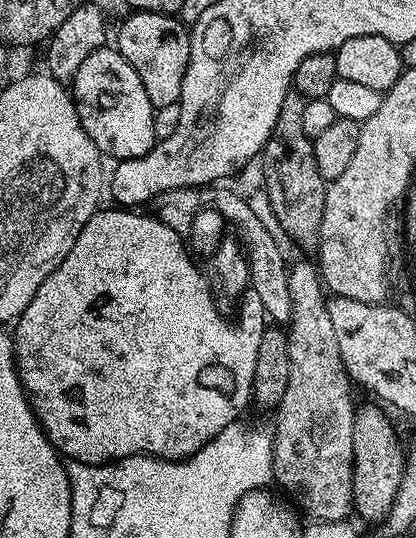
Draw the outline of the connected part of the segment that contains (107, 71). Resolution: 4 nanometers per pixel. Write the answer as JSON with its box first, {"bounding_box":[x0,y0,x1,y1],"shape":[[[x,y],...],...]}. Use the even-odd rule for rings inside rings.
{"bounding_box":[73,45,156,161],"shape":[[[104,45],[89,53],[81,69],[77,69],[73,98],[85,133],[104,156],[112,155],[115,161],[136,159],[155,146],[153,117],[156,108],[149,101],[149,93],[145,93],[145,85],[141,85],[141,77],[137,77],[137,69],[133,69],[114,46]]]}

